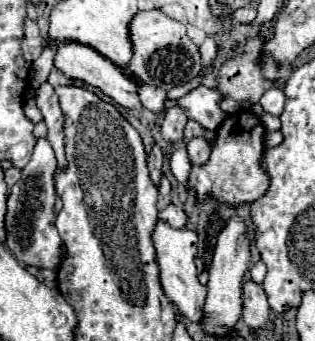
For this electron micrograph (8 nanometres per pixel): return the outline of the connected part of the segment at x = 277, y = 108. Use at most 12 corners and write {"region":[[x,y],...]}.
{"region":[[270,88],[260,98],[266,112],[280,116],[284,110],[284,92]]}

